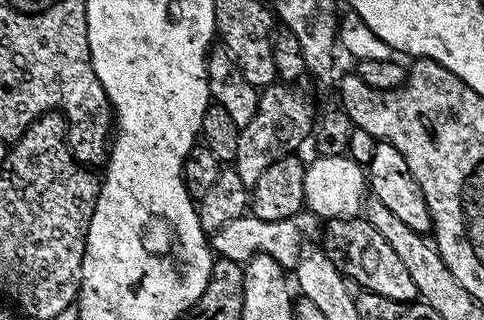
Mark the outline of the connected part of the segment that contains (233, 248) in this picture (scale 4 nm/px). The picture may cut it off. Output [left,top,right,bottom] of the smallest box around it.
[211,213,319,269]

